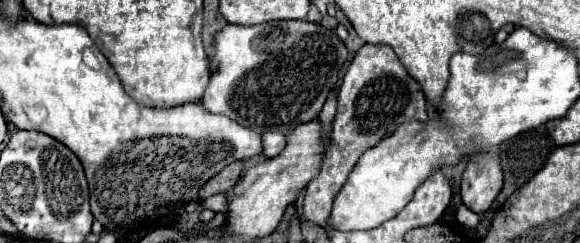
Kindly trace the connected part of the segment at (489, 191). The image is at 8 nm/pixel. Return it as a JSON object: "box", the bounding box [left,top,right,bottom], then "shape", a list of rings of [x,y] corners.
{"box":[462,153,502,215],"shape":[[[496,153],[474,155],[462,175],[462,201],[468,209],[482,215],[490,209],[502,189],[502,169]]]}

